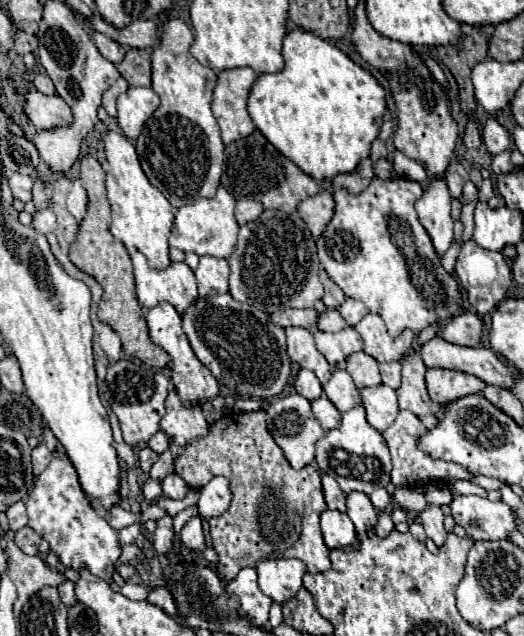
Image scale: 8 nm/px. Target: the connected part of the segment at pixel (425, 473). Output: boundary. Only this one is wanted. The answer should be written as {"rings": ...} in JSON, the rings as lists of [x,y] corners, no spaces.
{"rings":[[[399,410],[397,420],[383,432],[383,438],[391,450],[391,458],[393,458],[393,472],[391,472],[391,482],[395,486],[403,486],[403,488],[415,488],[421,480],[445,480],[445,478],[457,478],[457,480],[471,480],[473,474],[453,462],[445,462],[445,460],[435,460],[429,454],[425,454],[423,450],[419,450],[417,440],[427,434],[427,428],[423,426],[423,422],[413,416],[411,412]]]}

